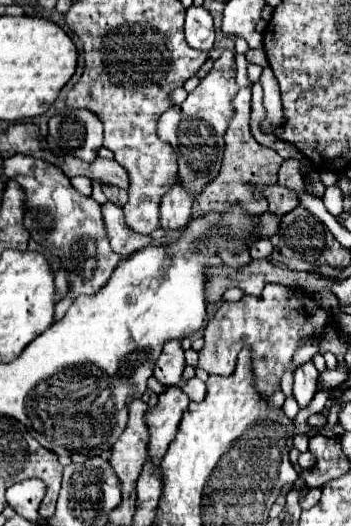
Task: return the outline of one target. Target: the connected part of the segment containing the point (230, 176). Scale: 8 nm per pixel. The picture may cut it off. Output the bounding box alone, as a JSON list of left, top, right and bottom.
[194,87,282,215]

